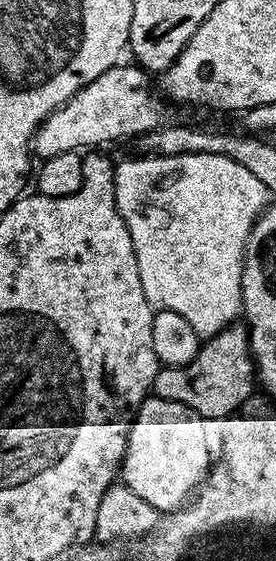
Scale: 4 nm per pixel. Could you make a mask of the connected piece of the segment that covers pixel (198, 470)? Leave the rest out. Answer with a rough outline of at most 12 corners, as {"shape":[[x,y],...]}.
{"shape":[[149,395],[128,425],[122,483],[174,511],[210,469],[205,421]]}

